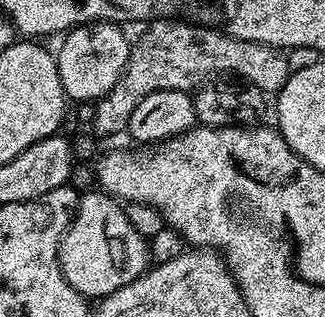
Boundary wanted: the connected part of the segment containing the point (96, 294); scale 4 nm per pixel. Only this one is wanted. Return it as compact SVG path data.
M94 189L80 196L73 213L73 222L61 239L61 268L67 281L80 294L90 301L100 301L105 296L131 285L139 276L144 275L151 263L151 252L146 236L140 235L131 225L124 206L114 196Z

